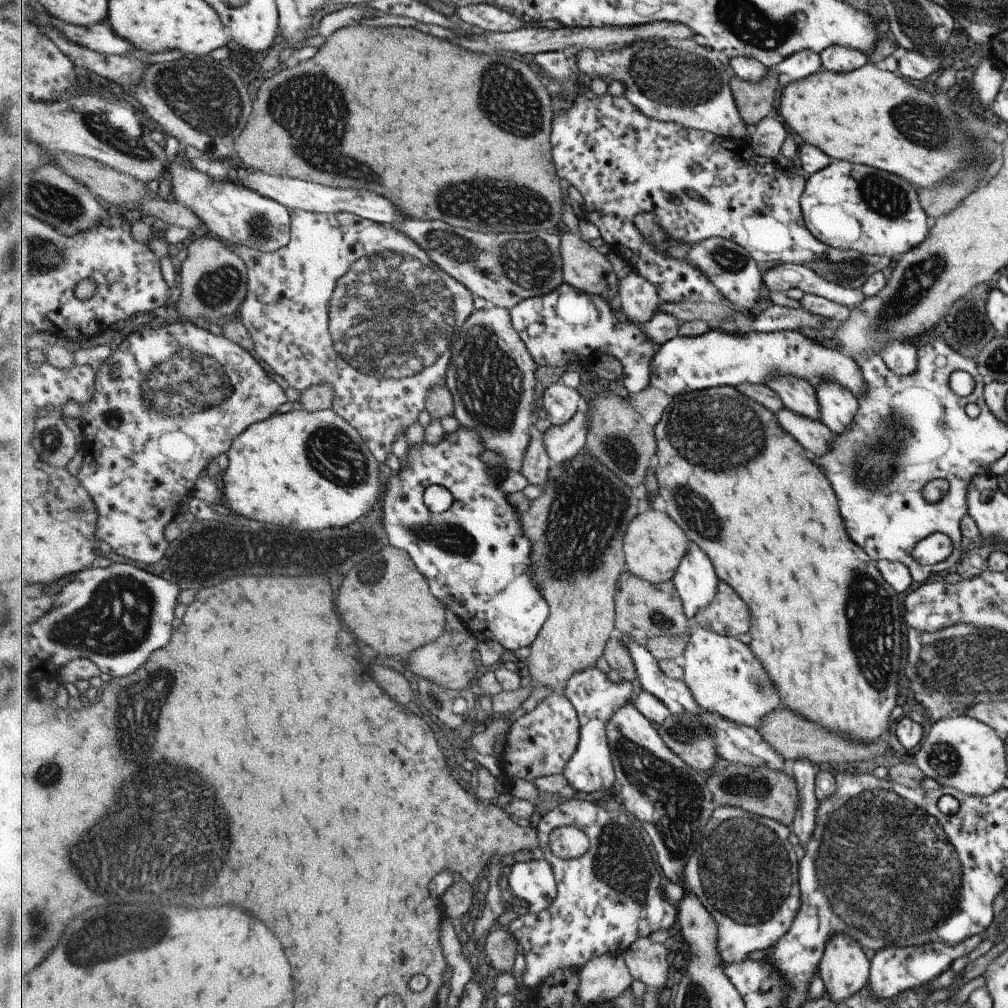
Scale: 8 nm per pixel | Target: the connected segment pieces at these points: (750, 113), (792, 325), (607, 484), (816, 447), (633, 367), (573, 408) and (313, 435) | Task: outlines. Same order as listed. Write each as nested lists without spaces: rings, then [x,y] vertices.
[[[769,68],[760,83],[746,81],[737,76],[733,77],[732,89],[744,121],[749,127],[753,128],[765,117],[776,113],[775,100],[777,100],[777,86],[780,84],[775,68]]]
[[[772,305],[767,310],[754,315],[754,330],[760,332],[773,332],[778,330],[793,330],[798,328],[809,328],[824,332],[823,317],[807,312],[803,307],[792,309]]]
[[[589,450],[567,462],[553,464],[549,471],[545,490],[531,502],[529,509],[521,514],[522,525],[532,540],[534,581],[550,604],[550,617],[531,646],[531,656],[523,666],[527,667],[535,686],[545,685],[551,687],[554,692],[563,694],[571,675],[587,667],[595,667],[597,660],[606,653],[608,640],[618,633],[618,582],[628,570],[624,538],[630,522],[642,511],[643,501],[638,490],[630,487]]]
[[[785,408],[779,410],[779,426],[791,434],[811,457],[822,457],[830,450],[834,435],[823,423],[797,415]]]
[[[563,284],[549,294],[525,299],[510,313],[515,330],[539,366],[567,368],[600,352],[614,356],[622,365],[626,394],[641,393],[651,386],[656,344],[648,337],[644,323],[629,322],[625,312],[615,312],[607,299]]]
[[[559,381],[545,388],[540,405],[547,411],[551,424],[564,425],[577,414],[583,401],[577,389],[567,387]]]
[[[333,408],[324,411],[308,411],[299,409],[289,411],[288,413],[276,413],[264,421],[257,421],[245,429],[242,435],[239,435],[231,445],[228,452],[228,466],[224,471],[224,497],[228,506],[233,508],[237,514],[255,518],[265,524],[281,524],[281,526],[295,526],[301,530],[323,530],[323,528],[333,528],[333,526],[347,526],[367,514],[379,500],[381,496],[381,482],[379,482],[379,461],[372,453],[370,446],[367,446],[361,432],[357,430],[350,422],[347,422],[343,415],[340,415]]]

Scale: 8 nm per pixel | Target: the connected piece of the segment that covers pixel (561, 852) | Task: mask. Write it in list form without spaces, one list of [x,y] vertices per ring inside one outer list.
[[[567,825],[551,833],[550,845],[557,857],[576,859],[590,849],[590,838],[579,825]]]

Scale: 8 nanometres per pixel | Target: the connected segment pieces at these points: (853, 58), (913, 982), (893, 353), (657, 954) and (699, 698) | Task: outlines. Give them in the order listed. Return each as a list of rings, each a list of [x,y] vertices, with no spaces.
[[[829,45],[820,55],[822,68],[834,73],[848,73],[868,62],[863,51],[843,45]]]
[[[980,935],[967,937],[955,946],[949,947],[945,943],[925,943],[924,945],[908,947],[883,947],[875,950],[870,961],[868,982],[866,986],[874,998],[888,999],[899,991],[925,985],[929,980],[937,977],[951,966],[951,962],[960,956],[967,955],[981,940]]]
[[[894,341],[885,347],[880,357],[883,364],[898,377],[912,375],[916,370],[916,343]]]
[[[643,937],[635,941],[623,956],[635,979],[660,990],[667,986],[673,968],[667,960],[670,950],[669,942],[657,943]]]
[[[691,620],[689,631],[692,632],[692,637],[681,661],[684,668],[683,681],[688,684],[696,701],[703,709],[711,711],[716,715],[739,724],[747,725],[748,727],[756,728],[757,730],[761,729],[763,720],[767,718],[767,714],[779,710],[779,704],[781,704],[779,702],[779,690],[771,682],[771,676],[769,676],[769,682],[767,682],[767,670],[765,670],[763,662],[741,640],[717,634],[715,631],[711,631],[706,627],[701,627],[699,622],[695,620]]]

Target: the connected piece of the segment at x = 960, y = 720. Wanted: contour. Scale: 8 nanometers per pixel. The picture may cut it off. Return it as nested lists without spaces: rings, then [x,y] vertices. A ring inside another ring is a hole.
[[[966,714],[926,724],[925,734],[913,760],[925,777],[933,778],[939,785],[953,787],[969,796],[986,797],[1006,788],[1004,740],[990,726]]]

